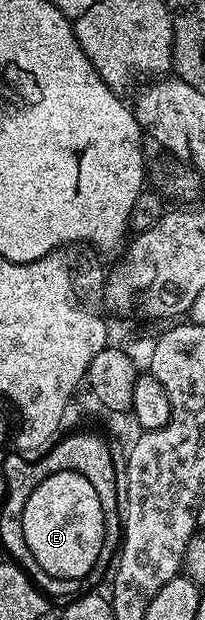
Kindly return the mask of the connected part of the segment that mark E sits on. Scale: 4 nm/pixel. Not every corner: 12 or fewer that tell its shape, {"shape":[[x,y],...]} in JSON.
{"shape":[[60,473],[30,491],[24,533],[58,579],[104,546],[100,493]]}

